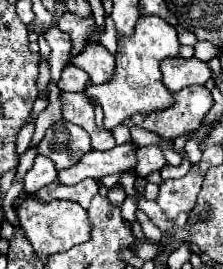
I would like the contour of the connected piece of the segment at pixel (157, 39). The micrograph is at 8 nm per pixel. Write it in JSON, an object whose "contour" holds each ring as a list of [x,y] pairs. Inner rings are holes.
{"contour":[[[141,17],[135,25],[135,33],[131,37],[121,37],[119,41],[119,49],[115,55],[115,77],[109,83],[89,85],[83,91],[93,103],[99,103],[103,107],[103,125],[107,129],[115,129],[135,113],[149,115],[161,109],[169,109],[169,105],[173,105],[173,91],[165,89],[161,81],[161,61],[175,57],[179,57],[177,31],[159,17]]]}

